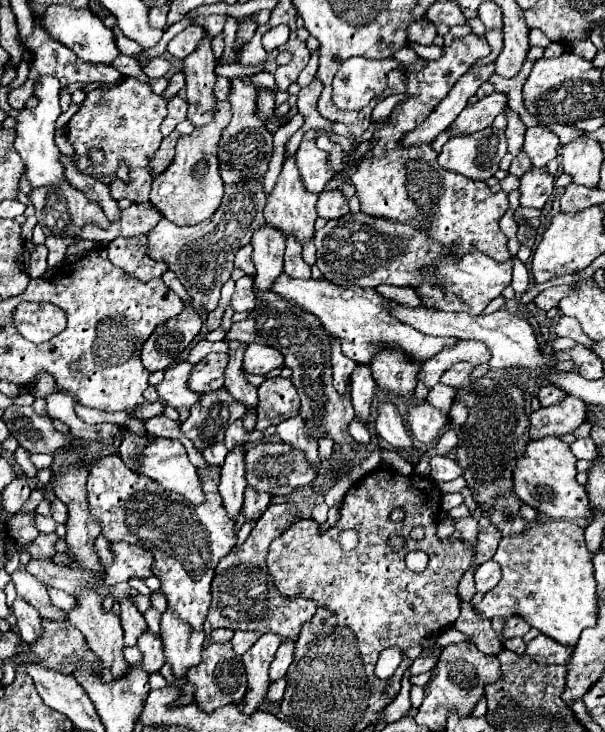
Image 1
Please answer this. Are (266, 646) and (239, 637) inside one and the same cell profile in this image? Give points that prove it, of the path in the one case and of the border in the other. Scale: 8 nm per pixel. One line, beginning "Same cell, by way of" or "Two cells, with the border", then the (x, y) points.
Two cells, with the border (242, 657), (263, 636), (263, 633)

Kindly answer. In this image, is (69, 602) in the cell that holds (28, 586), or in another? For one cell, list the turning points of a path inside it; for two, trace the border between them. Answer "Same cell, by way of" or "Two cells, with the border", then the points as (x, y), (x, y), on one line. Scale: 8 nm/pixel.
Two cells, with the border (47, 587), (48, 594), (50, 600), (52, 601), (52, 604), (54, 604), (56, 608), (59, 608), (60, 610), (63, 610), (67, 613)

